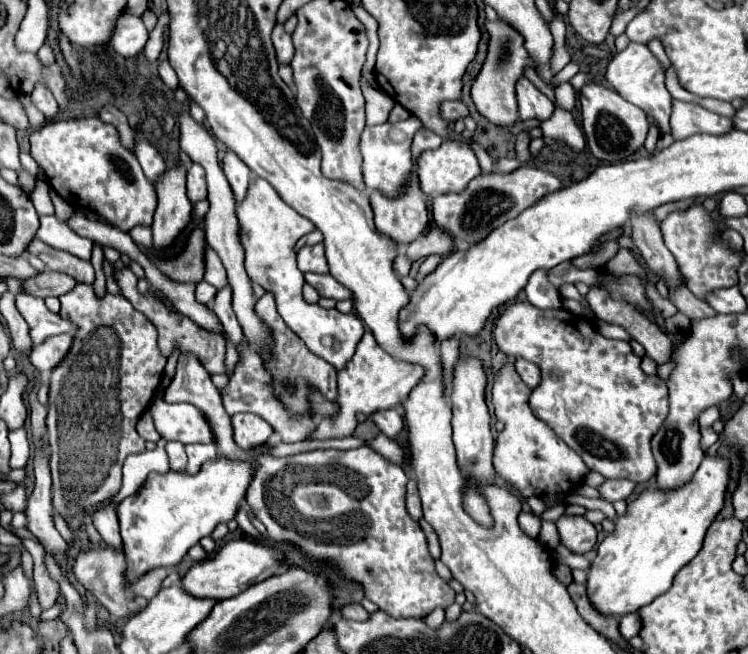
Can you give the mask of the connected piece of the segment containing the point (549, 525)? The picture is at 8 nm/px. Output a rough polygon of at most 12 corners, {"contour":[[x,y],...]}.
{"contour":[[544,521],[538,541],[548,549],[560,545],[556,523]]}

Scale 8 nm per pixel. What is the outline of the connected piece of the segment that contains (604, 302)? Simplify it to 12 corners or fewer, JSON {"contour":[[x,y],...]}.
{"contour":[[590,287],[598,319],[624,327],[658,365],[674,343],[640,309]]}

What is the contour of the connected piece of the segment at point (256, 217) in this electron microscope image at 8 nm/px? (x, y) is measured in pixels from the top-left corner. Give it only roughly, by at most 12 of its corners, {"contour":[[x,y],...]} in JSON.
{"contour":[[260,177],[236,215],[250,279],[340,371],[364,325],[302,299],[294,245],[316,229]]}

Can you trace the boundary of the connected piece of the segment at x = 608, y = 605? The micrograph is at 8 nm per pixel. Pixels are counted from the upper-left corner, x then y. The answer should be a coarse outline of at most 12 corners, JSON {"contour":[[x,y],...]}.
{"contour":[[730,463],[646,489],[600,543],[588,599],[636,613],[670,589],[724,507]]}

